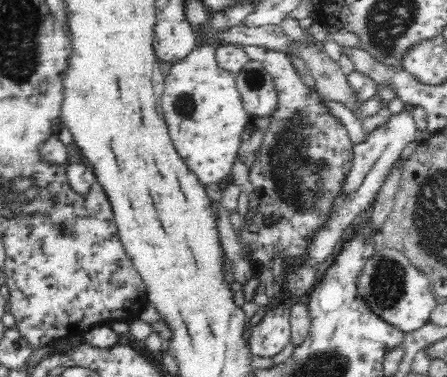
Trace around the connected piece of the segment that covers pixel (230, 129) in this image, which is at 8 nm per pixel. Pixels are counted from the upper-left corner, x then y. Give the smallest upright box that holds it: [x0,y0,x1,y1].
[161,43,249,189]

